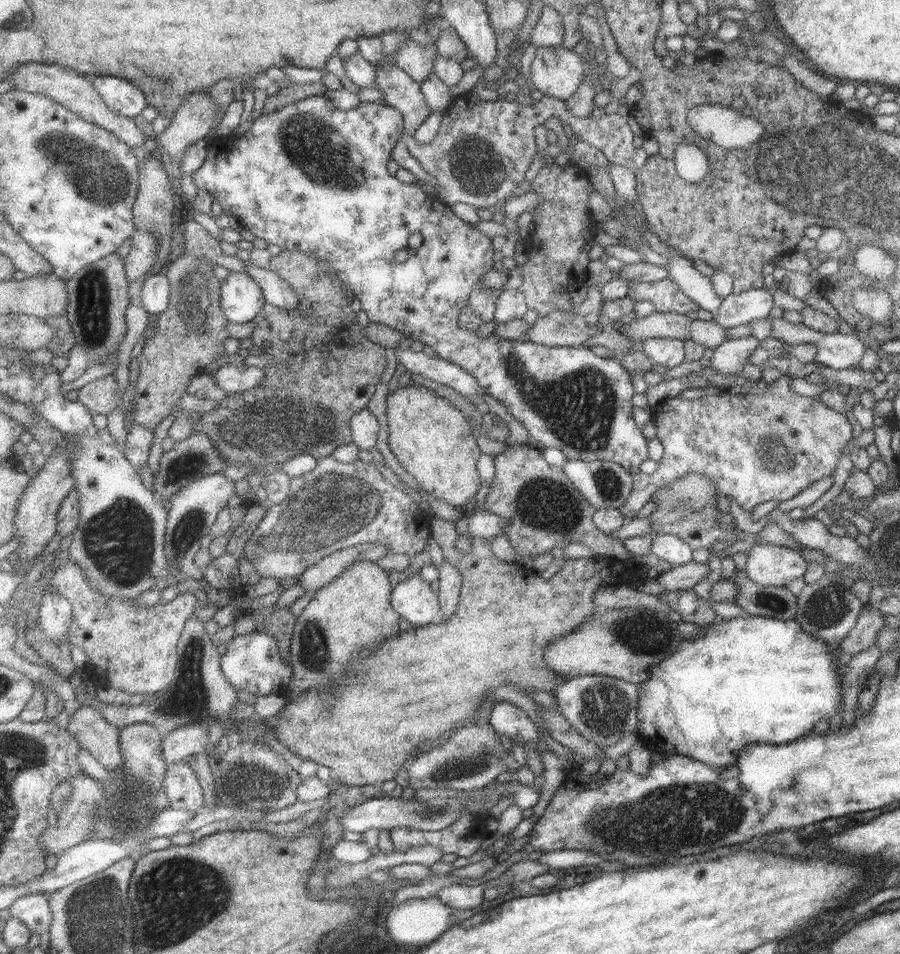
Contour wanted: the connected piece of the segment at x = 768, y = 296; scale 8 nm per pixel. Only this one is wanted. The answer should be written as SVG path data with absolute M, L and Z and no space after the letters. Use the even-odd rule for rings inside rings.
M763 286L741 294L729 294L720 303L712 321L723 329L733 329L741 324L767 318L772 308L773 294Z

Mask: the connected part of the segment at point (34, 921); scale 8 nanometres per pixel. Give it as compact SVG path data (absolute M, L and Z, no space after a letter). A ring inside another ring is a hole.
M35 893L19 898L9 909L11 916L20 918L28 924L33 933L49 931L54 921L48 894Z

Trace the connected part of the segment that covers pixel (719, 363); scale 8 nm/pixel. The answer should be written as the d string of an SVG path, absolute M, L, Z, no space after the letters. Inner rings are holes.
M745 337L726 339L721 345L713 349L710 358L710 368L716 373L724 375L738 374L748 364L748 358L759 346L757 338Z

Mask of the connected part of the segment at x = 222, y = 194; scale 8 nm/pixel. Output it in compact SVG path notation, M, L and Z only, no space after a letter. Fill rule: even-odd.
M325 94L322 96L311 96L310 98L299 100L298 102L289 103L288 105L285 105L281 108L266 109L260 117L257 117L254 120L252 127L248 131L245 131L243 135L237 138L234 136L228 136L228 138L223 138L223 142L217 143L217 146L215 146L215 152L211 152L211 154L209 154L209 158L207 158L207 160L205 161L203 168L199 168L199 170L196 170L193 174L193 177L194 181L197 183L197 186L200 189L207 190L214 198L218 200L218 202L221 204L221 207L223 208L223 211L233 214L235 217L237 217L239 219L239 222L243 224L243 228L249 230L254 236L262 238L264 241L267 242L267 244L269 243L279 246L281 250L293 251L297 249L301 252L310 252L313 253L316 257L328 261L329 264L333 267L333 270L335 270L335 272L339 274L339 277L343 278L344 285L349 286L349 289L353 290L355 298L362 304L362 310L367 312L367 318L369 319L369 321L385 325L387 327L390 327L391 329L394 329L395 331L398 331L399 333L403 333L408 338L407 342L419 341L423 345L432 347L432 349L437 353L437 356L441 359L446 359L450 362L453 362L454 364L459 364L461 368L473 374L475 378L477 378L477 381L482 386L483 390L485 390L485 392L487 392L489 395L491 395L498 401L501 401L519 421L523 422L524 426L528 430L529 435L533 436L533 439L538 441L538 445L541 448L554 447L555 449L558 449L559 451L564 453L567 459L571 460L581 460L585 462L594 460L609 461L618 464L619 466L622 466L625 470L628 470L630 473L638 472L639 464L641 464L643 460L647 460L648 442L647 440L645 440L645 436L643 436L641 430L637 428L637 426L633 422L633 418L631 417L631 410L633 410L633 396L635 394L634 386L631 385L630 374L627 372L624 365L620 363L619 359L611 359L609 357L599 358L599 356L595 356L595 354L593 354L593 352L591 352L591 350L589 350L589 348L587 347L545 346L543 344L535 344L535 342L529 342L525 339L513 341L510 339L501 338L501 336L498 336L496 332L492 333L490 337L483 338L483 336L479 336L477 331L471 332L469 330L459 328L459 314L461 314L461 310L463 310L463 307L467 306L469 298L471 298L472 295L471 292L473 292L473 288L475 288L475 284L477 284L479 280L482 281L483 276L485 276L485 274L487 274L487 272L489 272L489 270L493 268L494 256L496 251L495 248L493 248L493 240L491 240L491 238L489 238L487 234L483 234L483 232L481 232L481 230L477 228L477 225L469 224L467 221L463 220L462 217L457 216L455 214L455 211L449 204L445 204L443 201L437 199L432 194L425 192L425 189L416 184L415 182L409 184L401 182L401 180L397 180L397 178L395 178L395 175L393 176L393 174L389 174L389 170L387 170L387 164L389 164L389 160L391 160L391 150L395 148L395 142L399 142L400 136L402 135L402 132L404 132L405 130L406 120L402 115L402 112L398 108L393 108L392 106L386 105L385 103L381 103L379 101L363 102L357 108L352 108L351 110L341 110L340 108L337 108ZM413 232L419 232L423 238L422 245L418 247L417 250L413 250L413 248L409 246L409 238L411 238L411 234L413 234ZM399 250L406 250L406 252L408 253L408 259L403 263L397 261L397 252L399 252Z

